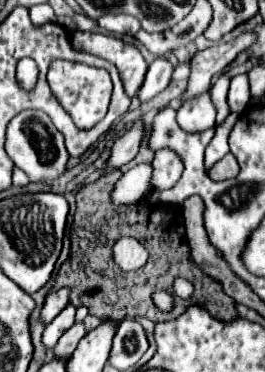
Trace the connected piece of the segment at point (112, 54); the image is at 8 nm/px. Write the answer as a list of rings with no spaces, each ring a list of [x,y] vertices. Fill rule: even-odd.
[[[75,31],[70,35],[75,50],[100,56],[118,68],[124,90],[130,98],[138,92],[148,66],[136,46],[102,33]]]

